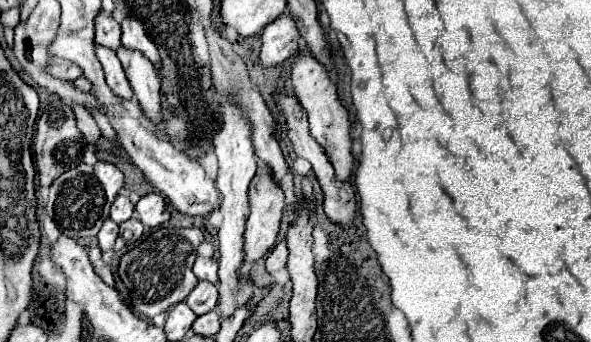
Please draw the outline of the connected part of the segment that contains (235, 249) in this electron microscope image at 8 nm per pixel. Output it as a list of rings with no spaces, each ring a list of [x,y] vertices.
[[[224,100],[220,104],[222,112],[222,128],[214,136],[214,148],[218,156],[218,176],[216,176],[216,188],[220,192],[220,214],[222,224],[218,228],[218,242],[220,242],[220,314],[222,318],[228,318],[234,314],[236,308],[250,302],[254,294],[254,282],[244,278],[242,266],[244,266],[244,226],[248,218],[248,184],[252,176],[256,174],[256,158],[254,158],[254,146],[250,140],[250,124],[242,110],[234,106],[232,102]]]

